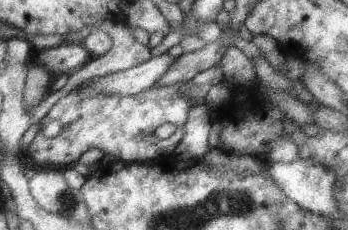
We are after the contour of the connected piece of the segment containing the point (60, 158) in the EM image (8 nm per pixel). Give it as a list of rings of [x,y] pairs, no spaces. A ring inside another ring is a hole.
[[[179,83],[172,85],[165,85],[164,87],[153,86],[143,90],[136,95],[99,95],[90,96],[87,98],[79,98],[79,94],[71,92],[63,96],[49,112],[42,118],[42,124],[49,123],[53,120],[59,120],[63,125],[63,129],[57,136],[47,138],[43,135],[43,131],[32,140],[25,152],[35,162],[36,166],[43,166],[43,168],[65,168],[78,162],[79,157],[84,152],[91,148],[100,148],[106,154],[106,160],[123,160],[125,163],[153,161],[163,155],[169,155],[175,147],[181,142],[184,137],[184,126],[188,119],[188,112],[190,111],[191,102],[187,97],[180,96],[179,88],[187,83]],[[165,122],[171,122],[177,126],[175,133],[167,139],[161,139],[155,135],[155,129]]]

